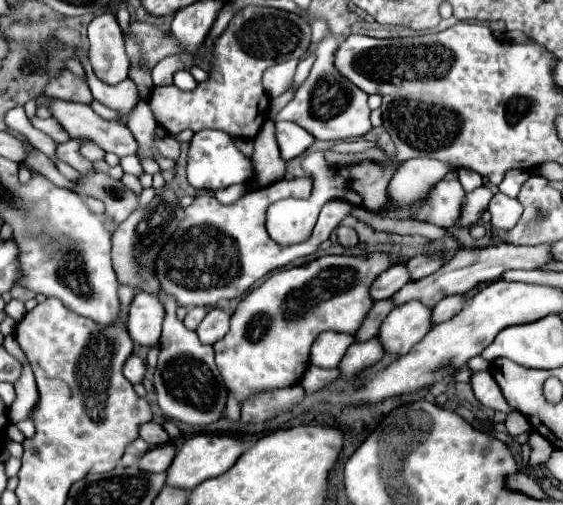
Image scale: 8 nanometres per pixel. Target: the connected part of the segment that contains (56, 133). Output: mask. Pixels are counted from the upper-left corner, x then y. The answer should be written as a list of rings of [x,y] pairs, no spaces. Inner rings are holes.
[[[34,118],[32,120],[32,126],[34,128],[38,128],[38,130],[42,130],[44,134],[48,134],[54,142],[68,142],[70,140],[70,136],[64,132],[64,128],[54,120],[54,118],[46,118],[46,120],[42,120],[42,118]]]

